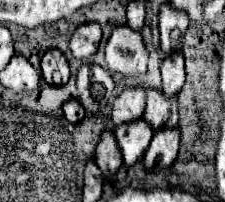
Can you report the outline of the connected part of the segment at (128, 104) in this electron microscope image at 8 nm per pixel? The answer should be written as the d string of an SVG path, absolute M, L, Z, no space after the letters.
M135 88L135 90L125 90L117 96L115 104L113 104L113 122L115 126L127 124L127 122L135 122L143 116L145 110L145 90Z

